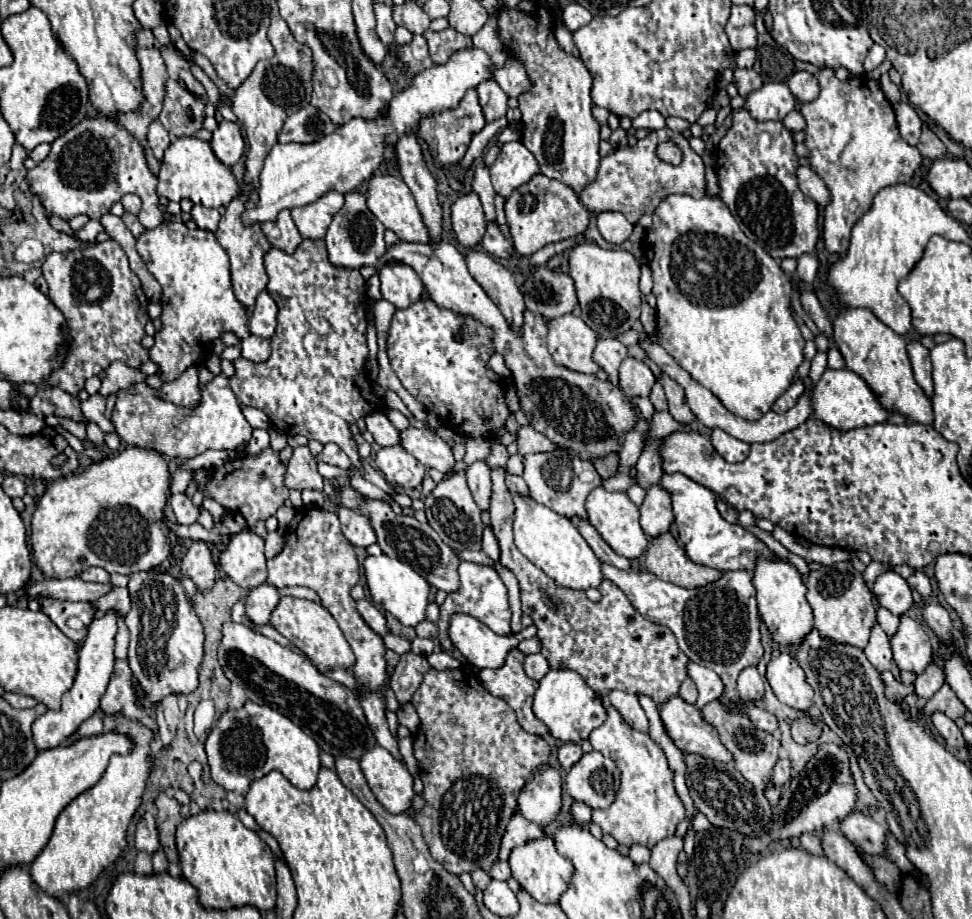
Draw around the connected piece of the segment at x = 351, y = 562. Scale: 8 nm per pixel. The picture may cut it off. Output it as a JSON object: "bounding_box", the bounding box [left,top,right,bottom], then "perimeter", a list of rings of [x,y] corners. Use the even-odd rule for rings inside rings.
{"bounding_box":[266,508,402,762],"perimeter":[[[308,508],[302,514],[302,520],[290,528],[290,534],[286,532],[284,550],[278,556],[268,560],[266,582],[276,588],[308,586],[320,594],[324,608],[334,616],[334,620],[338,622],[340,630],[344,632],[348,644],[352,646],[352,650],[356,654],[356,664],[354,664],[352,674],[362,686],[360,704],[362,704],[366,720],[374,732],[374,738],[396,760],[402,762],[402,756],[398,750],[398,740],[392,736],[392,732],[388,730],[388,724],[386,724],[386,714],[384,714],[386,702],[384,702],[384,696],[380,694],[384,690],[386,680],[388,680],[388,668],[386,668],[386,660],[384,660],[386,646],[384,646],[382,638],[376,636],[376,632],[372,632],[364,624],[364,620],[360,620],[360,614],[356,612],[356,602],[350,596],[350,588],[358,582],[358,578],[360,578],[360,566],[356,560],[356,552],[354,552],[354,546],[344,538],[344,534],[340,530],[338,516],[334,512],[326,512],[320,508]]]}

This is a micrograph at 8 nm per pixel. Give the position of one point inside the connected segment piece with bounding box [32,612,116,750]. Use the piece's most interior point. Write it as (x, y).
(96, 662)

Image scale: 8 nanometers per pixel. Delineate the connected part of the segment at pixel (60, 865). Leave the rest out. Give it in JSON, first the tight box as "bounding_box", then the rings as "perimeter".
{"bounding_box":[30,714,154,900],"perimeter":[[[122,714],[116,716],[114,730],[130,736],[134,740],[134,750],[126,756],[112,756],[98,784],[82,792],[60,812],[50,842],[30,866],[32,880],[46,894],[58,900],[66,900],[70,894],[88,888],[98,878],[98,874],[110,866],[126,848],[126,830],[140,804],[144,784],[152,768],[148,764],[148,754],[154,734],[140,722],[126,720]]]}

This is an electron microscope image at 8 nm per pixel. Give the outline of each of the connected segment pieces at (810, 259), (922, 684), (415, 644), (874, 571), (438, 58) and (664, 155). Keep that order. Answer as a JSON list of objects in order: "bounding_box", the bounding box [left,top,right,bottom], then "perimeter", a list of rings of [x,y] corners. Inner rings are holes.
[{"bounding_box":[796,254,818,290],"perimeter":[[[802,254],[798,258],[798,268],[796,268],[796,274],[808,284],[808,290],[812,290],[812,280],[816,276],[816,270],[818,270],[818,260],[814,254]]]},{"bounding_box":[914,662,944,700],"perimeter":[[[932,662],[932,666],[920,674],[914,682],[914,692],[916,696],[924,698],[924,700],[930,700],[932,694],[944,684],[944,668],[936,666],[936,662]]]},{"bounding_box":[410,638,434,656],"perimeter":[[[414,638],[412,642],[412,648],[410,652],[412,654],[422,654],[422,656],[428,656],[434,652],[434,640],[426,640],[426,638]]]},{"bounding_box":[862,562,890,586],"perimeter":[[[870,562],[868,566],[866,566],[866,570],[862,572],[862,578],[864,578],[864,582],[868,584],[868,586],[872,586],[874,584],[874,580],[884,572],[884,570],[888,570],[890,566],[888,564],[880,564],[880,562]]]},{"bounding_box":[426,28,472,64],"perimeter":[[[448,28],[442,32],[432,32],[426,30],[426,40],[430,46],[430,56],[436,64],[444,64],[444,60],[448,60],[448,56],[452,52],[456,52],[456,48],[468,48],[468,44],[472,44],[470,36],[460,36],[456,30]]]},{"bounding_box":[656,142,682,164],"perimeter":[[[668,142],[660,144],[660,148],[658,148],[656,152],[658,152],[658,156],[660,156],[662,160],[668,160],[670,164],[680,164],[680,160],[682,160],[680,150],[678,150],[674,144],[668,144]]]}]

